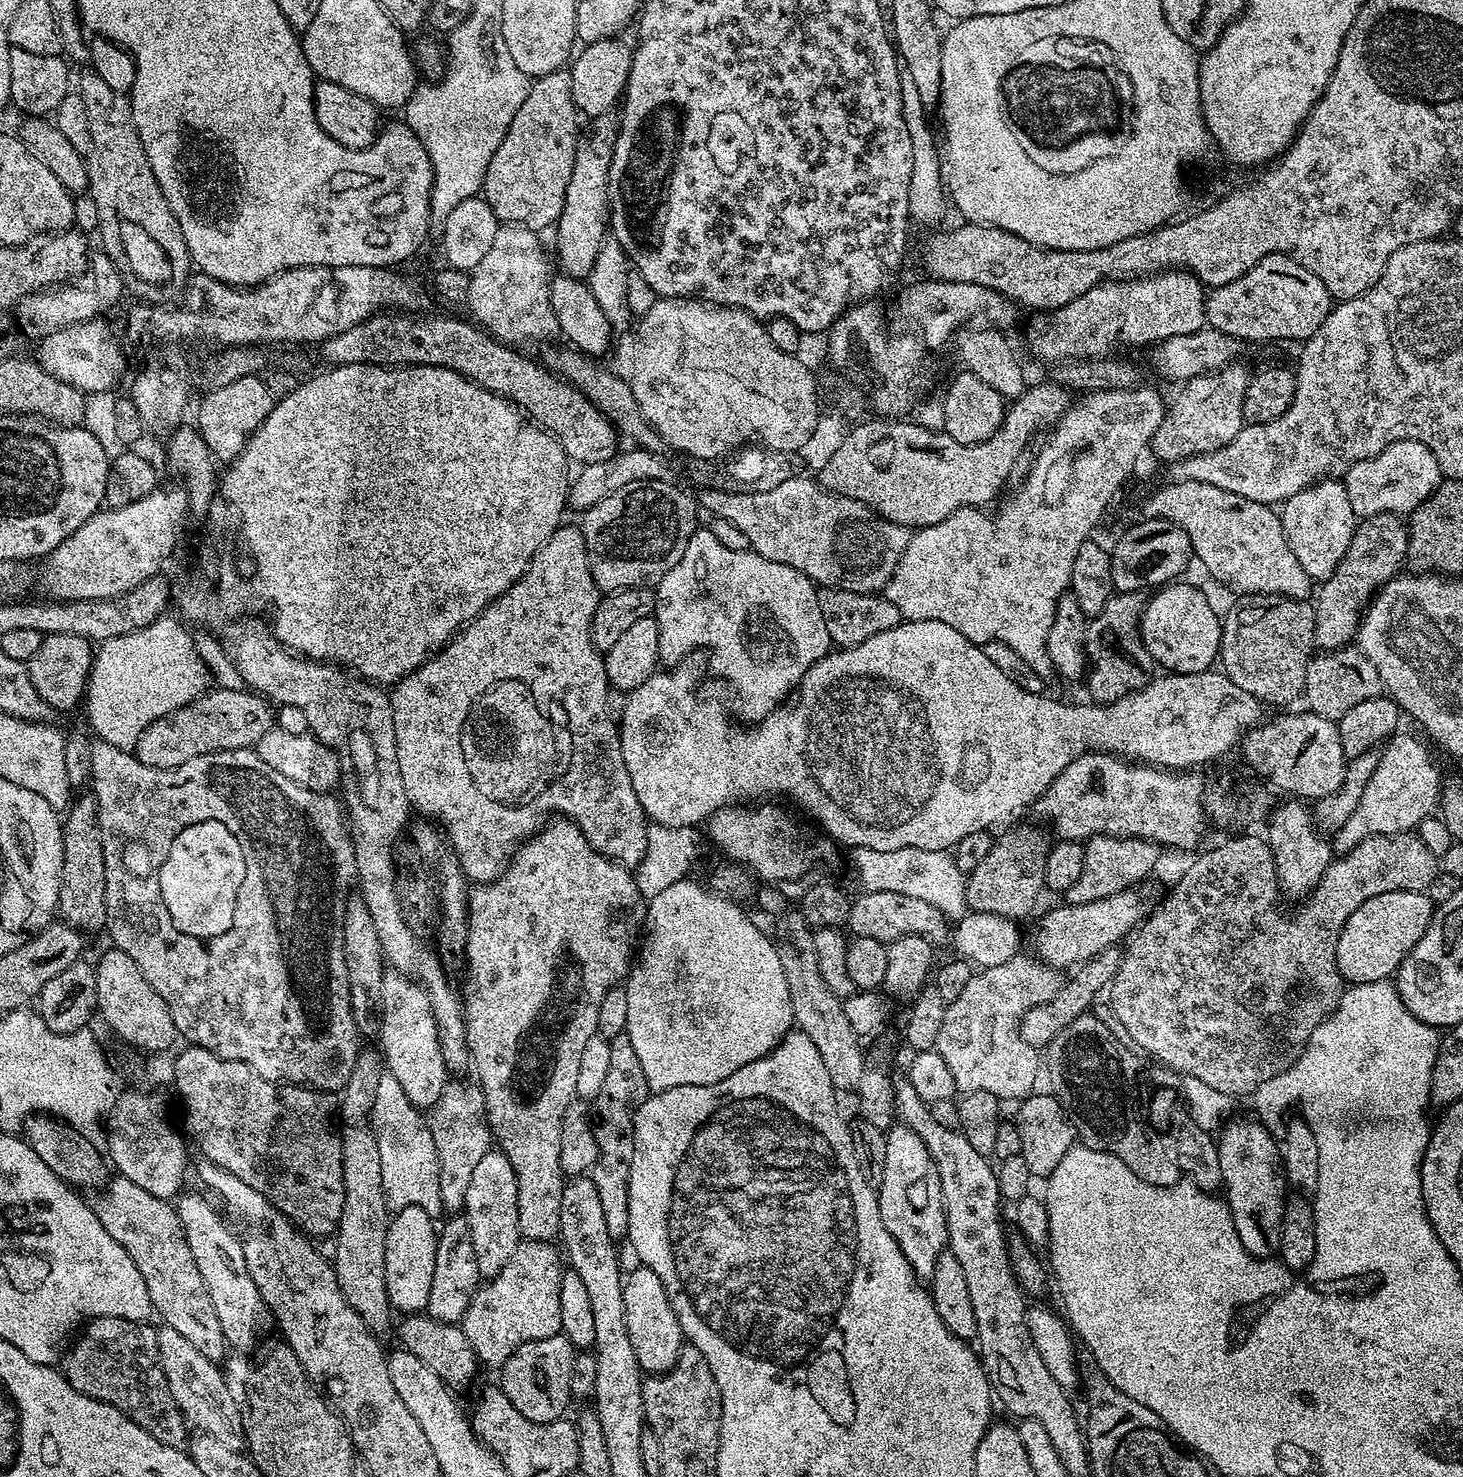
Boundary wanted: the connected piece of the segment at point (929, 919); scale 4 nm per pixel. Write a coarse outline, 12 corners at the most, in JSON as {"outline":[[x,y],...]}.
{"outline":[[890,890],[859,893],[853,937],[893,944],[947,941],[950,921],[930,902]]}

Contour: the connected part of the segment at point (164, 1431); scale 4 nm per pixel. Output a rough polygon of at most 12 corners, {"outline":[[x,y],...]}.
{"outline":[[87,1321],[62,1371],[78,1394],[180,1448],[156,1328]]}

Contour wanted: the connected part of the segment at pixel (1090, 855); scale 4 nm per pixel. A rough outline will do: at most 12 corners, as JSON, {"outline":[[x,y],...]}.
{"outline":[[1091,836],[1084,869],[1066,893],[1085,904],[1136,888],[1161,845]]}

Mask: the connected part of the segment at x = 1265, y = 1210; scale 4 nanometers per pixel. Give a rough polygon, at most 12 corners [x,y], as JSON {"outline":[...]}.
{"outline":[[1259,1119],[1216,1145],[1238,1238],[1277,1255],[1290,1192],[1282,1148]]}

